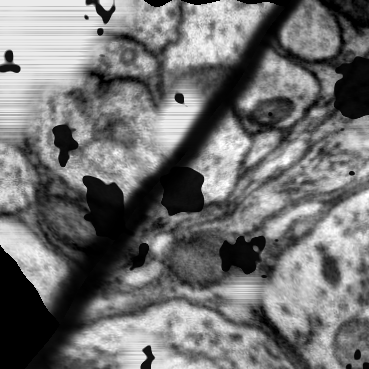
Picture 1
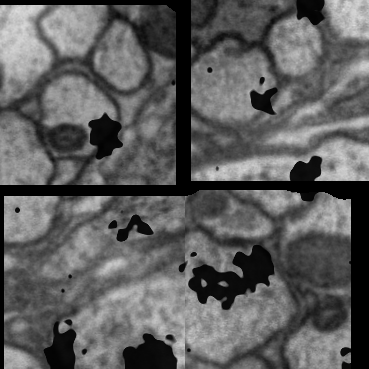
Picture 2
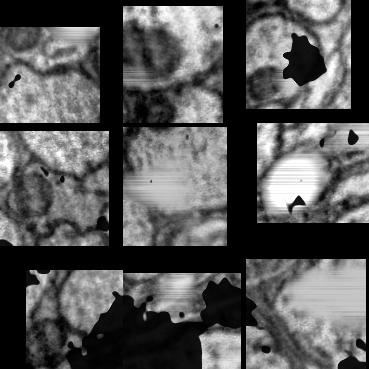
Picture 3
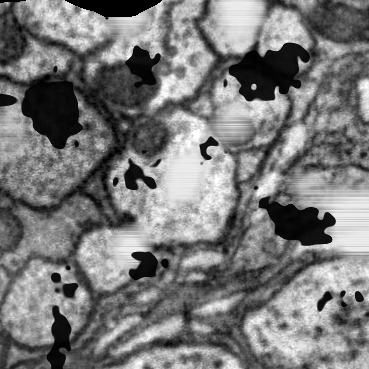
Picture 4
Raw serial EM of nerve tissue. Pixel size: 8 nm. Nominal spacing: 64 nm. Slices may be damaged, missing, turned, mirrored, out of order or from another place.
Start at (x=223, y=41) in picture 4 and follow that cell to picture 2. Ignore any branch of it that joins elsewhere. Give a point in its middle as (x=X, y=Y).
(x=73, y=25)

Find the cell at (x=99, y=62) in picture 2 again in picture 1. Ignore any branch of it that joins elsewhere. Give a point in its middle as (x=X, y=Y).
(x=310, y=35)

